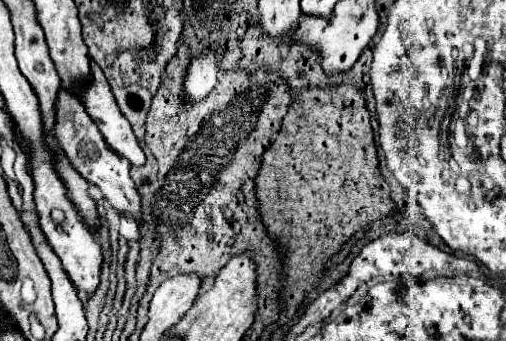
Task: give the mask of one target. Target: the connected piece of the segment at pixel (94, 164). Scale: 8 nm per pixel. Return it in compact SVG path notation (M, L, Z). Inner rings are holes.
M60 88L54 102L54 116L56 116L54 126L56 142L60 144L60 148L64 150L66 158L76 168L76 172L80 172L80 176L86 178L88 182L94 182L102 190L104 198L110 202L112 208L116 208L120 214L130 214L136 220L140 220L140 196L130 178L130 162L108 150L108 144L104 142L100 130L96 130L96 124L84 110L82 102L74 98L74 94L70 94L68 90Z

